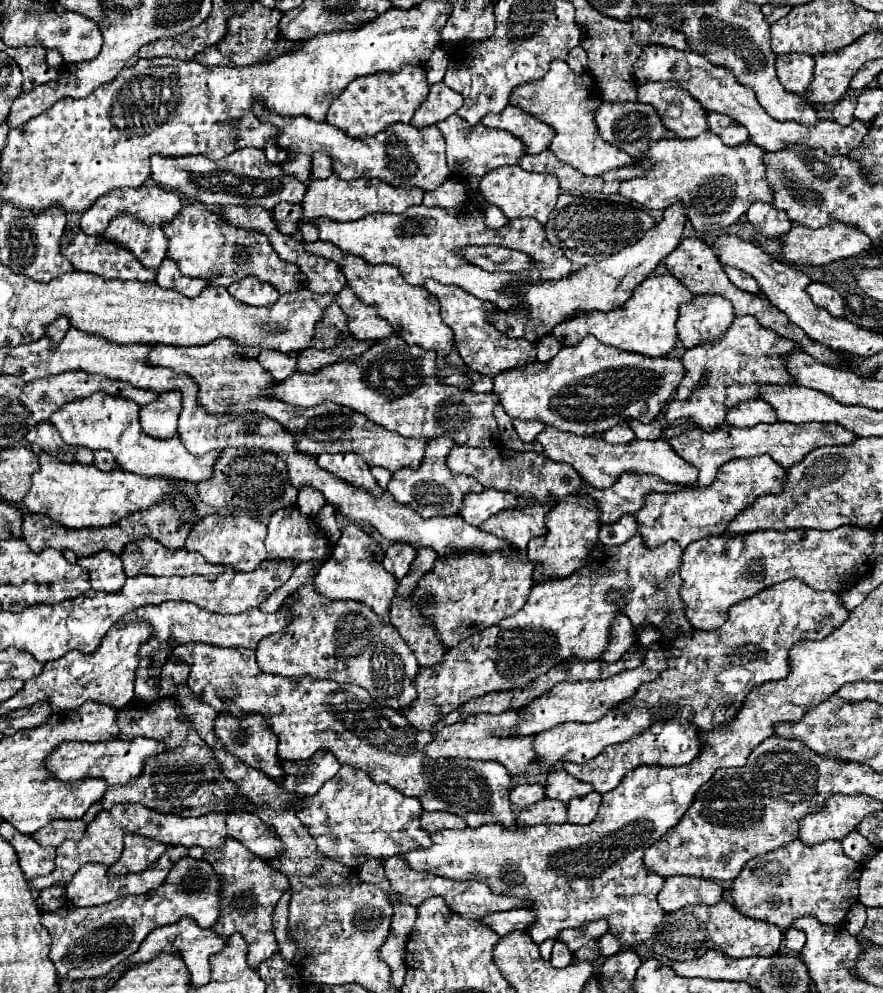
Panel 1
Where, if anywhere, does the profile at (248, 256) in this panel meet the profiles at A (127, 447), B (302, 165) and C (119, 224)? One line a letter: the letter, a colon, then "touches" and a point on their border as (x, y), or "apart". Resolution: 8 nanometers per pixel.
A: apart
B: apart
C: touches (166, 239)

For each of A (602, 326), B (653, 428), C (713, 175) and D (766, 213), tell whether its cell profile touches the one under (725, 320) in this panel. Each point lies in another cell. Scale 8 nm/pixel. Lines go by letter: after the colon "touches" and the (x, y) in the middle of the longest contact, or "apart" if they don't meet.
A: touches (678, 314)
B: apart
C: apart
D: apart

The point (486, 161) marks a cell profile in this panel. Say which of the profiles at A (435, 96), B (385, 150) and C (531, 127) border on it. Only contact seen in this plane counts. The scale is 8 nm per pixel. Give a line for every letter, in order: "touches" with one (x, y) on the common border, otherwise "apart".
A: touches (446, 118)
B: touches (445, 149)
C: touches (509, 132)

